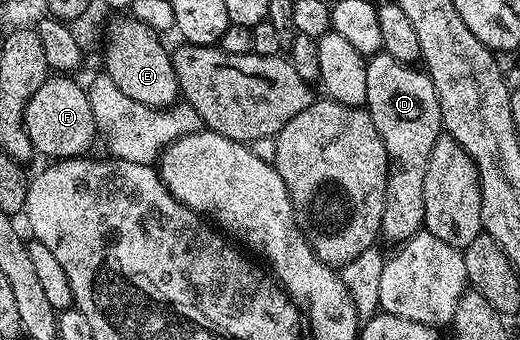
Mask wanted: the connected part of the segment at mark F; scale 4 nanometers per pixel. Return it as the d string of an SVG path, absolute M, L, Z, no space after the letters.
M57 74L45 81L29 100L25 111L25 129L38 153L49 158L81 158L99 135L97 119L91 110L88 91L65 74Z

